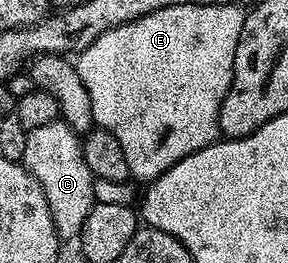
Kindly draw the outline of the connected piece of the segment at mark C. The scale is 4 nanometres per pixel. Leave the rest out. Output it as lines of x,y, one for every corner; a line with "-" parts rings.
59,119
52,123
44,123
44,127
36,127
26,134
24,155
21,164
25,165
30,176
40,183
44,191
44,199
48,199
48,211
52,211
54,232
59,238
81,238
84,219
88,219
88,211
95,205
94,176
84,163
82,141
72,126

